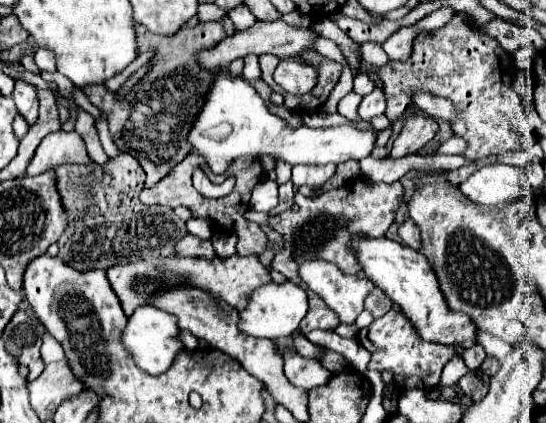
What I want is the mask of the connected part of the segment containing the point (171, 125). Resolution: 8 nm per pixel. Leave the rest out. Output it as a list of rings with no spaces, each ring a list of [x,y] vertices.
[[[201,22],[195,28],[181,28],[173,36],[159,36],[159,34],[151,34],[145,26],[137,24],[139,52],[147,52],[149,48],[155,48],[157,62],[153,64],[149,74],[129,94],[125,94],[125,98],[115,98],[115,94],[107,92],[103,86],[83,88],[83,92],[87,94],[91,104],[95,104],[97,108],[107,112],[109,132],[111,132],[111,138],[117,144],[117,148],[121,152],[131,154],[145,170],[145,174],[147,174],[145,186],[155,186],[157,182],[161,182],[169,174],[169,170],[173,170],[175,164],[181,162],[189,154],[189,144],[185,142],[185,134],[189,132],[189,122],[193,122],[193,110],[197,110],[197,106],[201,106],[201,94],[205,94],[205,90],[209,90],[209,74],[211,74],[209,70],[201,70],[197,66],[195,54],[197,54],[197,50],[203,50],[203,46],[213,46],[227,37],[223,29],[220,22]]]

